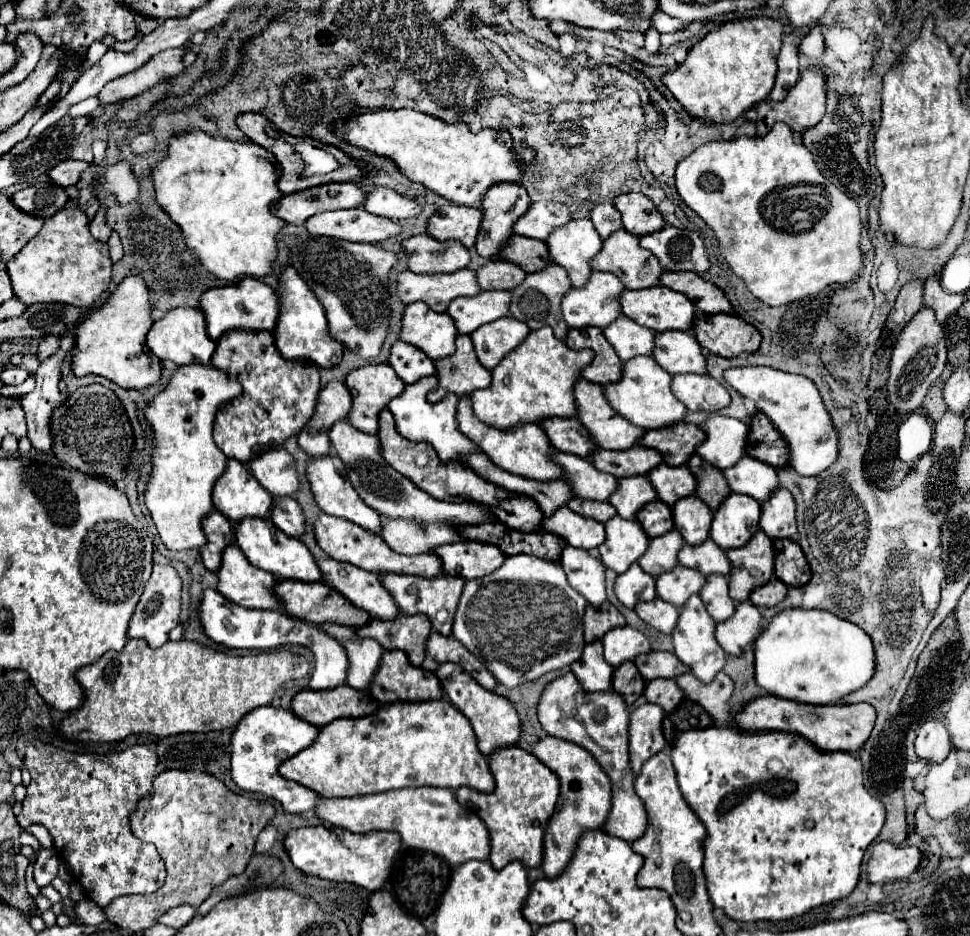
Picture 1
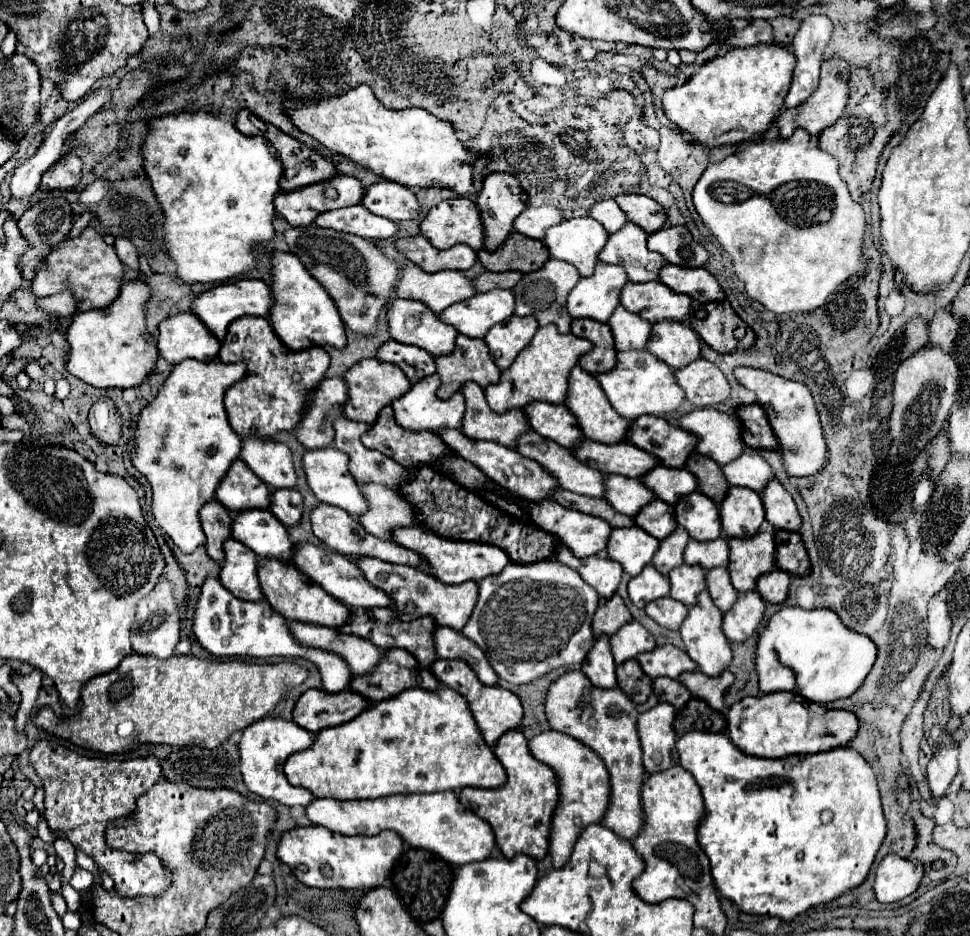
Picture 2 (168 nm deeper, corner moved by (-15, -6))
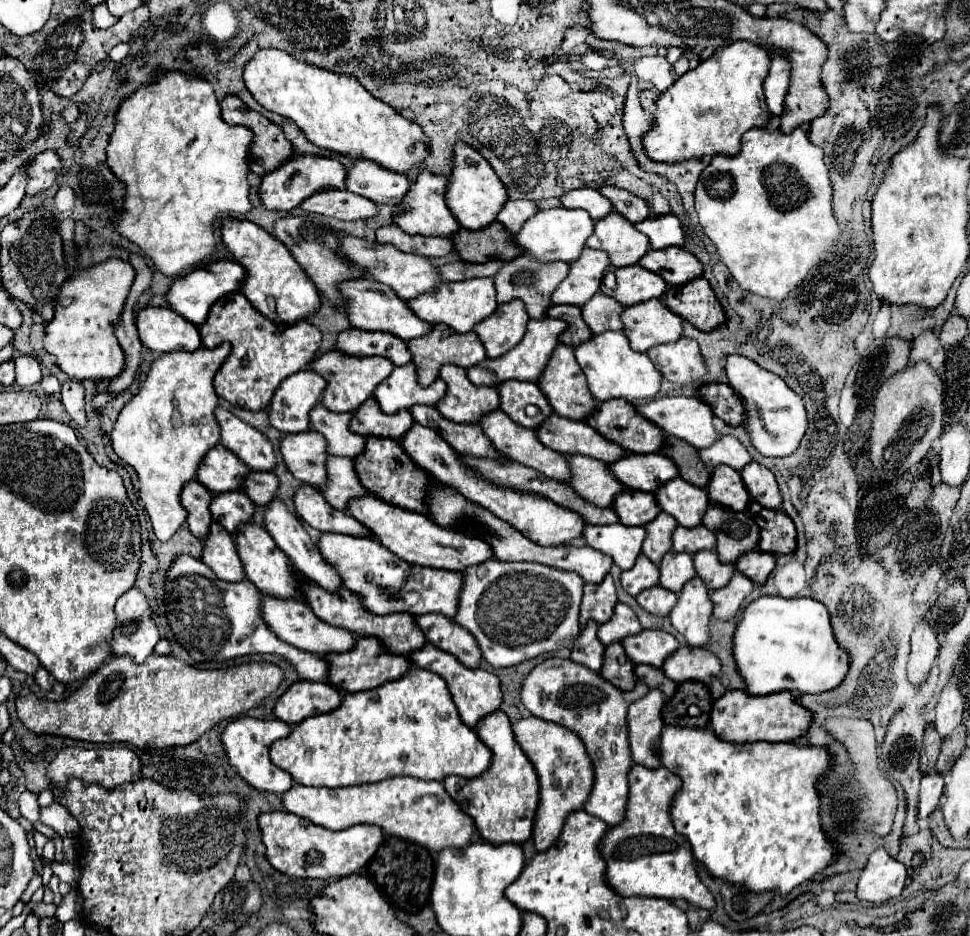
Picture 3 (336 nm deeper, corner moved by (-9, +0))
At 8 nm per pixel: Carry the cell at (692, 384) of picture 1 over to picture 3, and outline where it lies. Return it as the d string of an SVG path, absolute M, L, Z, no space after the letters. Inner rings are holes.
M682 336L678 342L654 346L646 354L670 382L700 384L702 376L706 374L706 364L702 360L698 342L692 338Z

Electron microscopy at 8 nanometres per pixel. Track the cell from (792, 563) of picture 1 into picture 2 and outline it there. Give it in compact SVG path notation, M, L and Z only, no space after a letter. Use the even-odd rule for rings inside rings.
M774 532L776 568L790 576L810 576L810 558L798 532Z

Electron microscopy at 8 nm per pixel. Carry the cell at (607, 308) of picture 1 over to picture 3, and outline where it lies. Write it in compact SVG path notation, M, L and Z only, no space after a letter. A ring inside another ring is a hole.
M584 248L582 254L570 262L568 276L558 284L552 294L552 304L574 304L582 306L600 288L604 270L610 266L610 258L602 250Z

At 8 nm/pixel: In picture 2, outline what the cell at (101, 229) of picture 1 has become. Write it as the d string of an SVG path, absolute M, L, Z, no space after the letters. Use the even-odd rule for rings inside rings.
M116 238L114 248L116 248L116 254L118 254L118 258L122 260L122 264L126 264L126 266L138 270L138 252L136 252L136 248L132 246L130 240Z

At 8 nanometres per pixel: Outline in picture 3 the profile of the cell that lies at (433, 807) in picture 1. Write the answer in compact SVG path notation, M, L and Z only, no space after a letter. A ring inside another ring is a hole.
M398 776L376 784L360 784L334 790L296 784L286 794L282 794L282 804L286 812L292 812L328 830L342 830L356 824L372 824L380 826L386 836L398 836L436 852L442 848L468 846L470 836L476 830L472 818L468 818L458 808L458 804L444 790L442 782L428 782L410 776Z

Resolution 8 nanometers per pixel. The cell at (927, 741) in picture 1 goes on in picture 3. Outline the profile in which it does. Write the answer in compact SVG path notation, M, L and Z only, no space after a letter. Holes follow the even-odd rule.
M928 774L920 784L920 800L918 800L918 818L926 818L934 812L940 802L944 790L944 780L940 774Z

